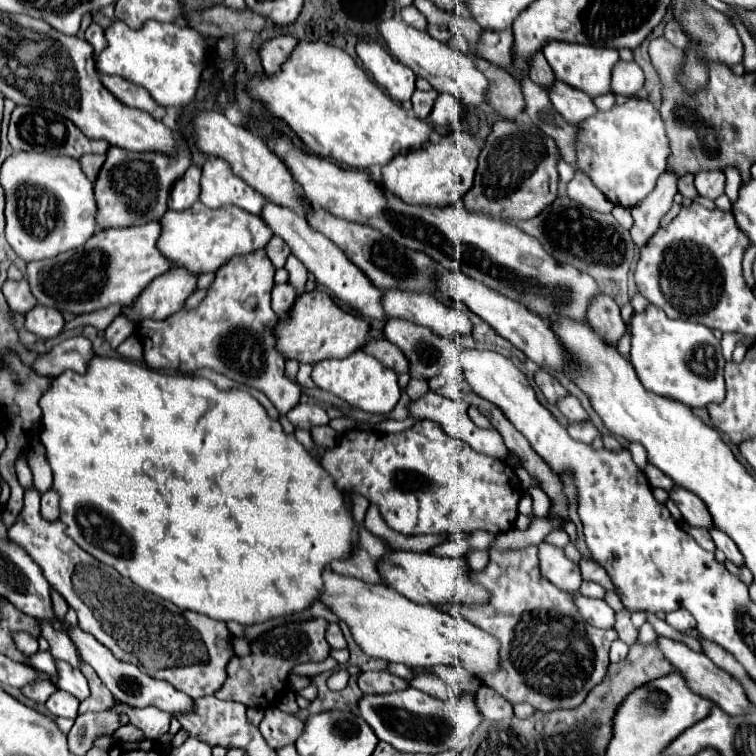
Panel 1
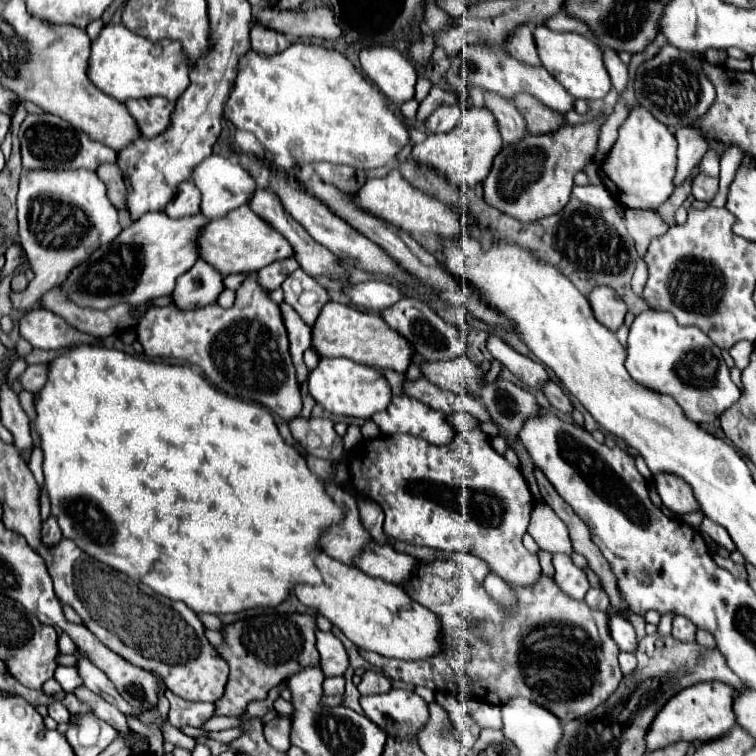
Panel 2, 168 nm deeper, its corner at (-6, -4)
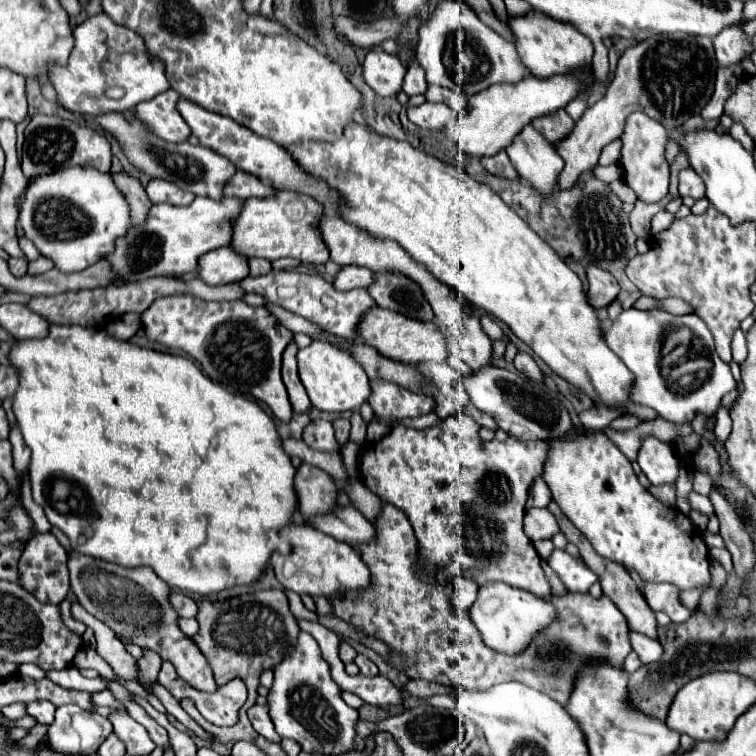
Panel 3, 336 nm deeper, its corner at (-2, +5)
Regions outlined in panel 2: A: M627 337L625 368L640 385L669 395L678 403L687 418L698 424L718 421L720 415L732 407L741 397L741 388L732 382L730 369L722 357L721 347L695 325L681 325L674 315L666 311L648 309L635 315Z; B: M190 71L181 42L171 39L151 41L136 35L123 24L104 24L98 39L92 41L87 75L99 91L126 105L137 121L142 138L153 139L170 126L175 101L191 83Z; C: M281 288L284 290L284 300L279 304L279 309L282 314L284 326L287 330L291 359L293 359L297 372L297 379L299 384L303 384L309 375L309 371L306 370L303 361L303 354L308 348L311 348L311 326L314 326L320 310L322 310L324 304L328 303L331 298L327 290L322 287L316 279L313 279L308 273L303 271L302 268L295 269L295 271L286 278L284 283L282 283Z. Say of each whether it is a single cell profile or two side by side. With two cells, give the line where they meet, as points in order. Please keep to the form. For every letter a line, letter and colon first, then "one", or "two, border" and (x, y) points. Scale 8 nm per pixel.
A: one
B: two, border (123, 102), (128, 98), (156, 95), (174, 102)
C: two, border (283, 301), (297, 313), (310, 326)

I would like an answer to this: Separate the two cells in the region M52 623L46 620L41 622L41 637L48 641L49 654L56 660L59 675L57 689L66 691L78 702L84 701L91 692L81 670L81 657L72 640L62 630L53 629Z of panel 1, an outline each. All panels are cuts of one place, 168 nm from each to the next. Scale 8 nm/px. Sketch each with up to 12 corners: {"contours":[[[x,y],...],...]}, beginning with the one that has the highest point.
{"contours":[[[41,622],[41,637],[50,645],[55,660],[81,668],[74,643],[52,623]],[[56,660],[57,689],[78,702],[90,696],[81,668]]]}

